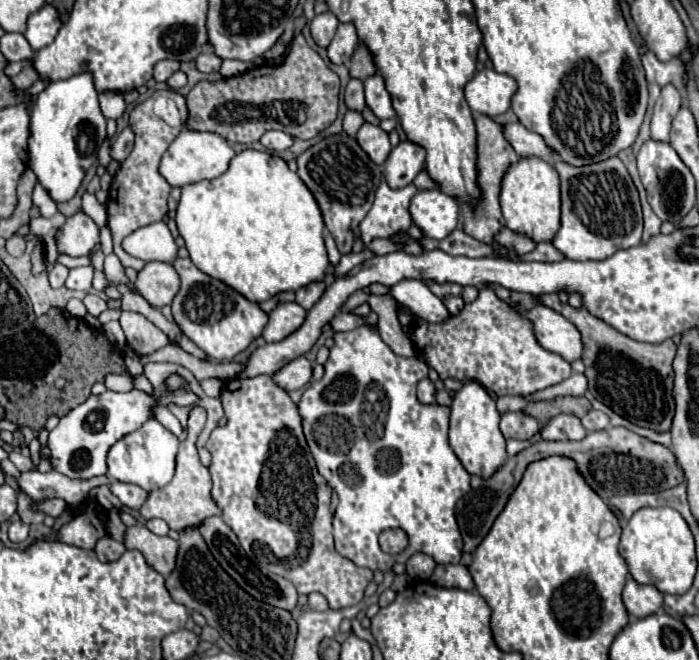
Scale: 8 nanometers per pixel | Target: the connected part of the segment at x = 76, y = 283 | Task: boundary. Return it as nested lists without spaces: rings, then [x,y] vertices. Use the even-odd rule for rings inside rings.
[[[83,266],[83,268],[73,268],[69,278],[67,278],[67,288],[73,288],[73,290],[83,290],[87,292],[91,288],[91,280],[93,280],[93,272],[95,268],[93,266]]]

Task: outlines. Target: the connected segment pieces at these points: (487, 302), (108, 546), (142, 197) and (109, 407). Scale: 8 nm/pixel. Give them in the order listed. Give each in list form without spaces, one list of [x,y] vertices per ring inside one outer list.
[[[481,288],[475,302],[465,304],[459,316],[451,316],[443,324],[425,322],[405,306],[397,308],[397,318],[407,338],[415,344],[425,362],[437,370],[441,380],[475,380],[497,396],[509,394],[525,398],[571,376],[569,362],[565,362],[559,354],[541,348],[533,336],[531,322],[499,300],[493,290]]]
[[[103,536],[95,546],[95,554],[101,562],[115,562],[117,558],[121,558],[123,552],[125,552],[123,542],[113,540],[111,536]]]
[[[157,90],[153,92],[145,102],[137,104],[131,112],[129,118],[129,128],[135,134],[135,148],[133,152],[127,156],[127,160],[121,164],[121,168],[117,170],[117,174],[113,176],[113,184],[109,190],[109,202],[107,202],[107,216],[109,216],[109,228],[113,234],[113,250],[119,256],[121,264],[133,270],[141,270],[145,266],[145,260],[133,258],[129,256],[123,248],[121,242],[125,236],[129,236],[131,232],[135,232],[141,226],[153,224],[157,220],[161,220],[167,212],[167,196],[171,192],[169,182],[165,182],[165,178],[159,174],[159,162],[161,162],[161,154],[165,154],[165,150],[169,148],[169,144],[173,142],[173,138],[177,138],[177,134],[181,132],[181,128],[171,128],[169,124],[165,124],[161,118],[157,118],[153,114],[153,100],[157,96],[169,96],[177,102],[183,120],[187,122],[187,104],[185,98],[173,90]]]
[[[107,390],[99,396],[89,396],[83,404],[65,414],[59,424],[49,432],[47,450],[53,470],[65,474],[73,480],[89,480],[107,474],[107,452],[125,434],[141,428],[145,420],[151,418],[151,408],[155,406],[155,396],[131,390],[117,394]]]

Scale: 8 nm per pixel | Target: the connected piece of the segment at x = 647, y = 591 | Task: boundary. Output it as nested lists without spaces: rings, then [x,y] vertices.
[[[633,578],[623,588],[623,604],[633,618],[645,618],[663,606],[663,594],[655,586],[637,584]]]

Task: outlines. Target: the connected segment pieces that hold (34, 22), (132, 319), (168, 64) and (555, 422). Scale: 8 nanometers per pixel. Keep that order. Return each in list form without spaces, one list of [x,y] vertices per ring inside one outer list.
[[[47,4],[29,16],[27,30],[23,32],[23,36],[27,38],[31,50],[35,52],[35,50],[41,50],[43,46],[51,44],[59,32],[59,28],[61,28],[59,14],[53,6]]]
[[[121,312],[119,322],[127,336],[127,342],[135,348],[137,354],[151,354],[169,344],[169,338],[143,314]]]
[[[161,60],[161,62],[157,62],[157,66],[155,66],[155,80],[157,82],[165,82],[173,72],[177,72],[179,70],[179,62],[177,60]]]
[[[559,414],[545,422],[541,428],[543,440],[581,440],[587,430],[581,426],[581,420],[571,414]]]

